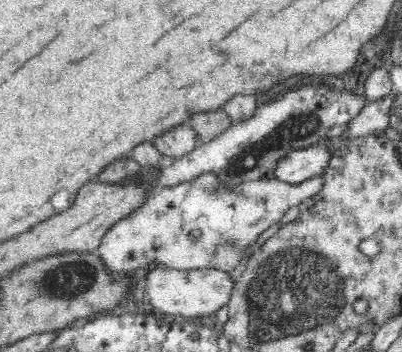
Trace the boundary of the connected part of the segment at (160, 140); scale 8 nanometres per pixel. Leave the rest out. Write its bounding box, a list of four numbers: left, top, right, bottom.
[153,123,199,159]

